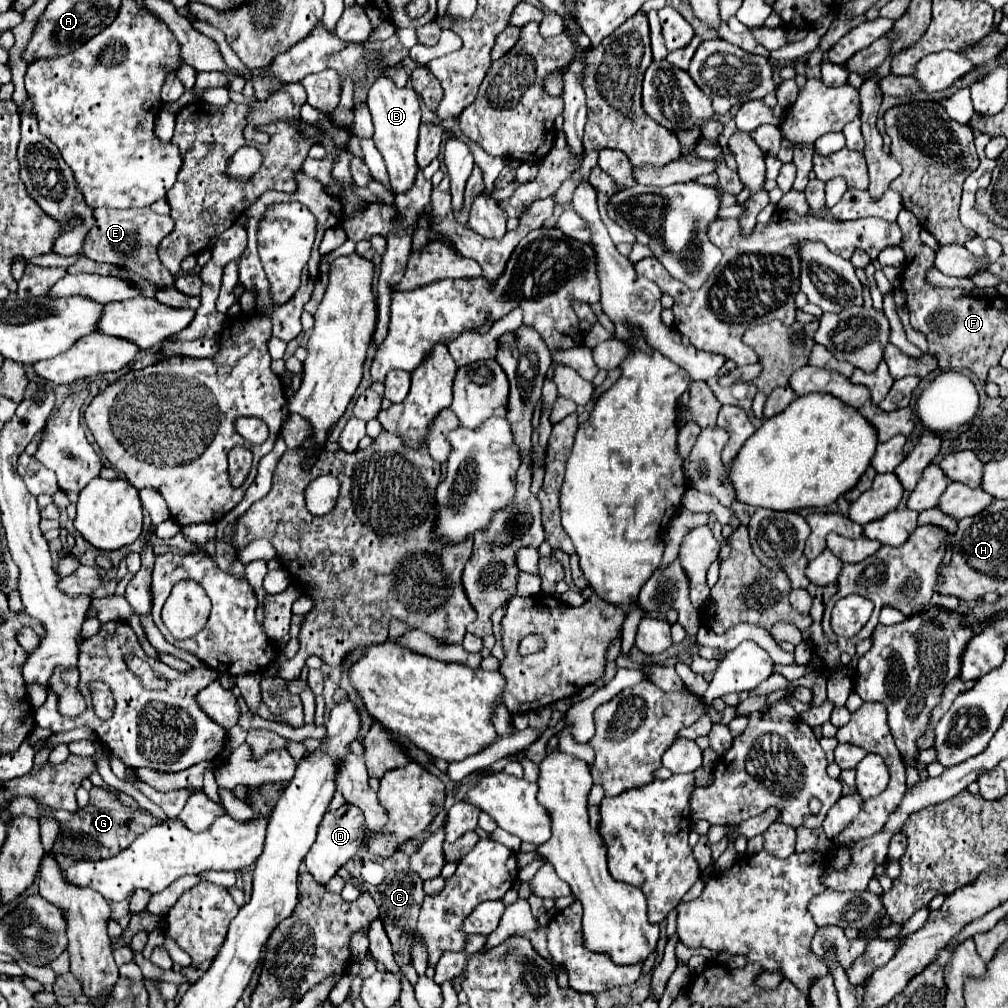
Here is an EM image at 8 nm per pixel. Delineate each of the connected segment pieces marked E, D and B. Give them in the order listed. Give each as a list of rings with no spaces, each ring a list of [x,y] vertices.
[[[95,208],[95,226],[87,232],[83,240],[83,256],[95,262],[107,262],[117,268],[125,268],[129,272],[139,274],[141,278],[149,280],[157,288],[169,288],[173,286],[173,276],[163,264],[159,262],[157,256],[157,246],[159,242],[173,230],[173,218],[171,216],[159,216],[151,212],[149,208],[133,210],[115,210],[115,208]]]
[[[343,804],[339,810],[325,814],[319,826],[317,840],[313,842],[309,856],[305,856],[305,864],[319,884],[327,884],[349,858],[353,858],[361,848],[365,848],[365,838],[369,836],[369,832],[363,830],[361,826],[365,826],[365,818],[361,810],[353,804]]]
[[[381,76],[375,80],[375,84],[369,90],[367,106],[373,116],[373,124],[375,124],[373,142],[377,150],[383,154],[395,194],[401,194],[409,190],[409,186],[415,180],[415,172],[417,172],[415,146],[417,146],[417,134],[419,134],[419,124],[421,124],[419,98],[415,90],[399,90],[393,84],[393,80],[389,80],[389,76]]]

